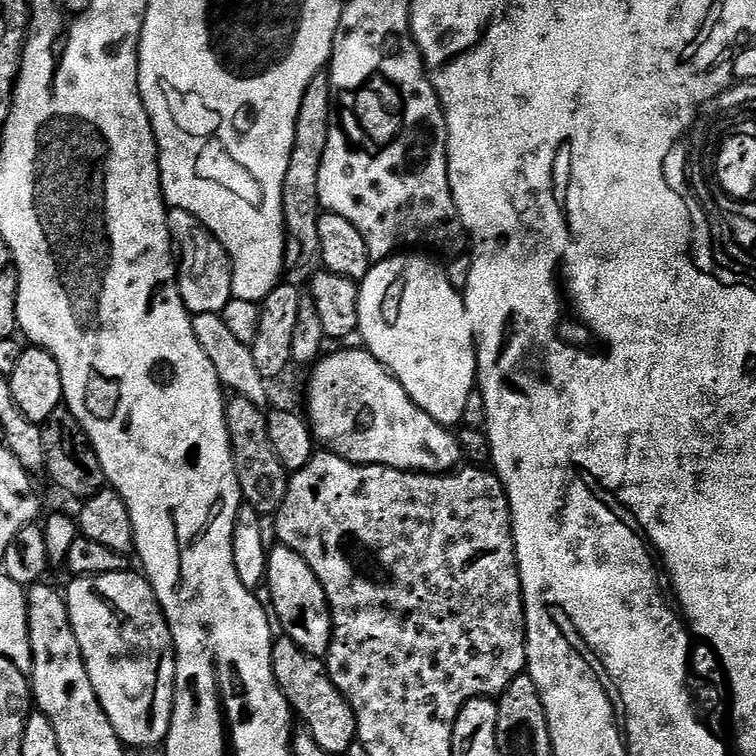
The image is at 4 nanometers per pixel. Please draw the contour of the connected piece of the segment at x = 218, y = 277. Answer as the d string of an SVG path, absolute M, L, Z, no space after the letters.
M172 208L168 213L168 229L172 235L175 255L178 257L176 266L176 281L180 287L182 302L192 314L220 313L226 306L226 302L234 299L232 295L232 260L228 252L222 246L222 242L216 239L215 234L206 227L196 216L191 216L186 210Z

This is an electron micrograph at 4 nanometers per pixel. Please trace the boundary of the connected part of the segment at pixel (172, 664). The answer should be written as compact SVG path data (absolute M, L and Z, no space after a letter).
M132 570L125 572L112 572L104 575L77 575L73 584L66 588L66 599L68 601L68 614L70 622L74 626L74 634L78 638L78 646L82 650L82 658L86 662L86 670L90 674L90 682L94 686L94 694L98 694L98 702L102 702L102 710L106 710L106 718L110 718L110 726L118 734L118 738L129 749L143 750L145 748L156 748L163 745L170 730L170 718L172 717L172 699L176 693L176 653L172 646L172 635L170 626L166 622L164 612L160 609L158 598L154 594L151 584L143 575L135 574Z

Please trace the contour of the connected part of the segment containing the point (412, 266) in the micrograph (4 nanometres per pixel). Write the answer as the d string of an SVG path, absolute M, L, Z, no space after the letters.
M393 254L386 260L375 261L362 277L362 283L359 285L360 297L358 298L358 322L360 323L358 332L359 335L364 335L363 347L372 353L375 360L384 364L385 368L391 372L392 377L406 390L406 394L410 394L413 402L422 410L426 410L426 414L430 414L430 418L434 418L439 424L445 426L459 425L464 419L466 398L470 396L470 392L478 384L476 375L476 339L472 336L470 318L466 314L461 289L456 288L448 281L447 271L441 265L439 268L434 261L427 260L424 256L400 255L404 254Z

